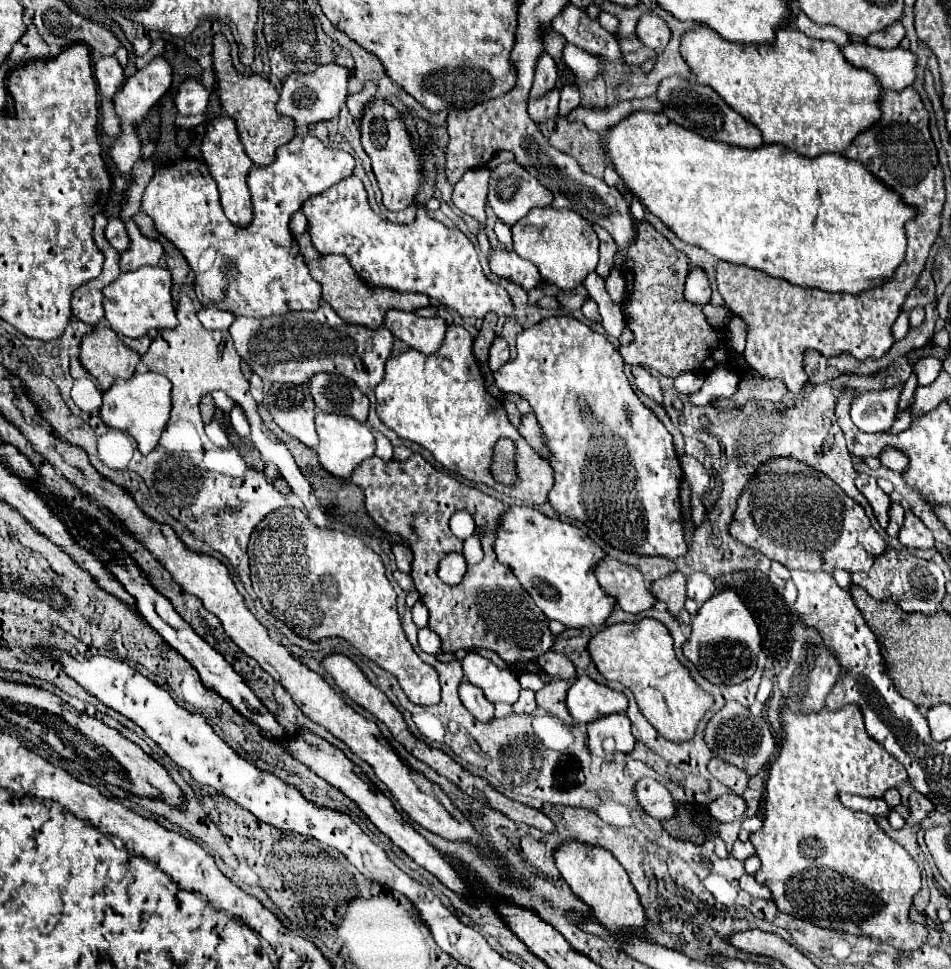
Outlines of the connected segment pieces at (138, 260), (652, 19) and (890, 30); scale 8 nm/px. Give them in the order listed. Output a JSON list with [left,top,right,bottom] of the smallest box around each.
[[120,220,162,272],[636,14,670,52],[866,24,904,48]]

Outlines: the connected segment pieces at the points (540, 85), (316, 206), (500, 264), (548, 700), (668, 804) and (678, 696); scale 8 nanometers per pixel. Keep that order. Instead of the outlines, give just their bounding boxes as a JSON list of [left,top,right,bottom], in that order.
[[530,52,556,98],[302,176,514,318],[488,250,544,290],[536,678,576,726],[634,778,676,820],[588,618,714,740]]

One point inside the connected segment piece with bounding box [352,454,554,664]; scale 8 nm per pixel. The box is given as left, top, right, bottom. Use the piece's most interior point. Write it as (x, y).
(412, 499)

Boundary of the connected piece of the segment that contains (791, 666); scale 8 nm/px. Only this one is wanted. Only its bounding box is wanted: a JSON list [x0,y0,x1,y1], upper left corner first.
[778,624,840,712]

